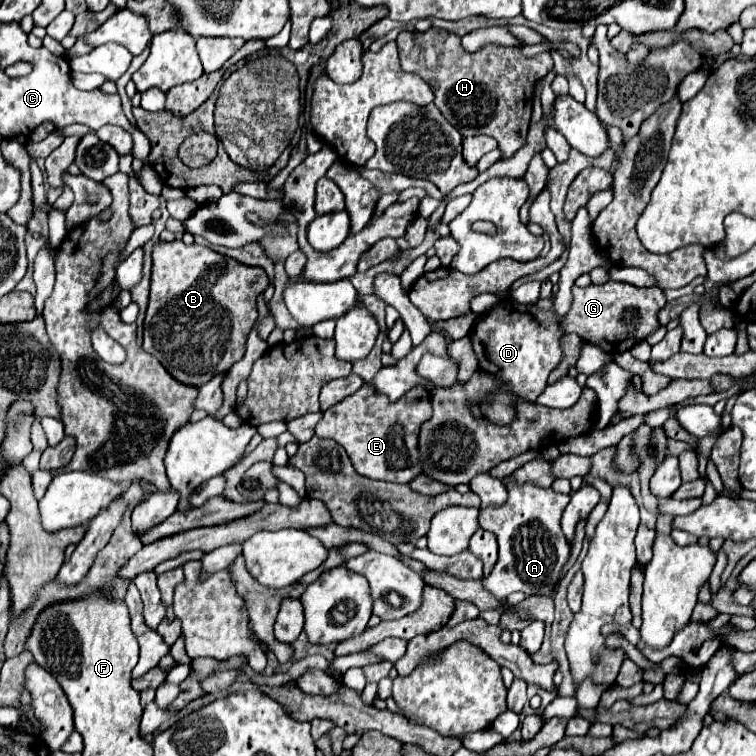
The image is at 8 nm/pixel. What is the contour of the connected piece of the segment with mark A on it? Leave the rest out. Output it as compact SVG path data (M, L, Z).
M503 477L509 497L503 505L489 505L479 511L479 527L497 537L499 559L487 579L481 579L485 589L505 603L509 593L523 591L525 595L549 597L559 583L561 571L569 561L569 543L561 535L561 515L569 503L569 495L543 489L533 483L519 485L515 479Z

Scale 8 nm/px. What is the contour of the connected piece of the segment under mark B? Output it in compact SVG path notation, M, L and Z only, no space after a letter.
M157 241L153 251L149 305L143 323L143 349L157 357L159 363L179 383L201 387L213 375L227 373L243 355L247 337L259 317L257 297L267 289L269 279L263 269L247 267L231 257L219 255L205 245L185 245L183 241Z

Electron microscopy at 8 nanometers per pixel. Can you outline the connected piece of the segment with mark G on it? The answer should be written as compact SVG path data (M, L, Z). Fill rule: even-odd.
M607 281L603 285L589 285L589 287L573 287L573 305L569 315L565 317L565 331L577 333L583 341L601 347L605 353L623 353L629 351L635 343L643 341L653 329L659 327L657 311L665 305L665 293L659 287L639 289L629 283ZM625 311L637 311L637 323L625 323Z

